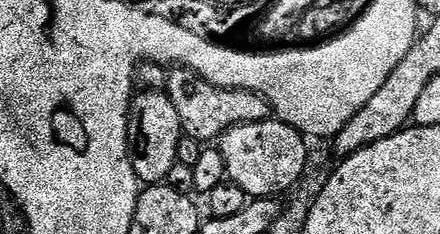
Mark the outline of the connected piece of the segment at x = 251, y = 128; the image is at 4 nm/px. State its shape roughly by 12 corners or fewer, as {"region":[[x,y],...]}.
{"region":[[279,120],[218,139],[227,181],[249,199],[299,187],[305,135]]}

